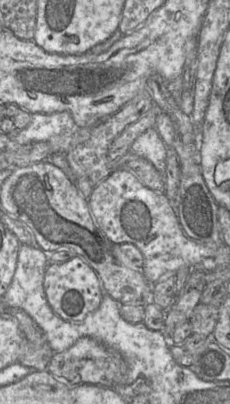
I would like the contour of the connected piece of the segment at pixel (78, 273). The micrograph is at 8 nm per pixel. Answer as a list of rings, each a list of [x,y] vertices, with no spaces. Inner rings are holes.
[[[75,256],[64,263],[49,263],[44,278],[44,291],[53,311],[66,321],[82,321],[101,304],[104,294],[101,280],[93,268]]]

